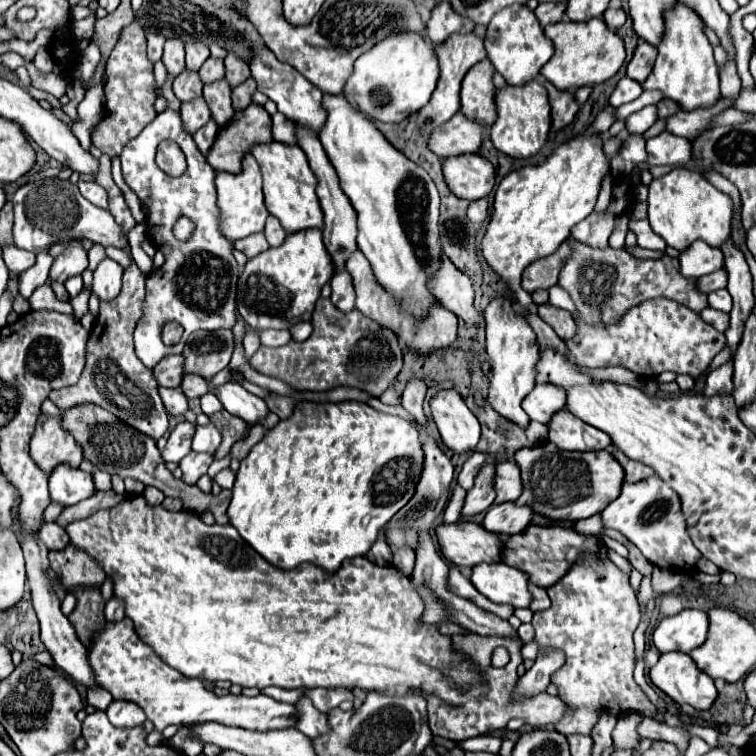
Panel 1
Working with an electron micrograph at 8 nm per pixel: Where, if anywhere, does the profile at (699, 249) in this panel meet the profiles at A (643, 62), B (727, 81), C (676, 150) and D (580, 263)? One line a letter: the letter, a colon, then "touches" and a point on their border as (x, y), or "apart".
A: apart
B: apart
C: apart
D: touches (682, 273)

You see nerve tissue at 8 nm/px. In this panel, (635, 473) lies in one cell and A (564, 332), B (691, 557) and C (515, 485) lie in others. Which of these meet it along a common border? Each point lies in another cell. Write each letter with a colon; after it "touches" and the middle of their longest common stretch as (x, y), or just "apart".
A: apart
B: touches (639, 480)
C: apart

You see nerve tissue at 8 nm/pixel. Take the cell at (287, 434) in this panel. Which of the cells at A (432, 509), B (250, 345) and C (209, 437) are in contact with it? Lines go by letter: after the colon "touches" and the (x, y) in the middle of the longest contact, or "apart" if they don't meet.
A: touches (418, 479)
B: apart
C: apart

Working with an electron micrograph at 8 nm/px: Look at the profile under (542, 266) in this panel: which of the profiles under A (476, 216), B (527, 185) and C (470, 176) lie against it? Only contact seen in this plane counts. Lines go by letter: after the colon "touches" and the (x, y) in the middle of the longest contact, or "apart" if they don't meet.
A: apart
B: touches (534, 261)
C: apart

